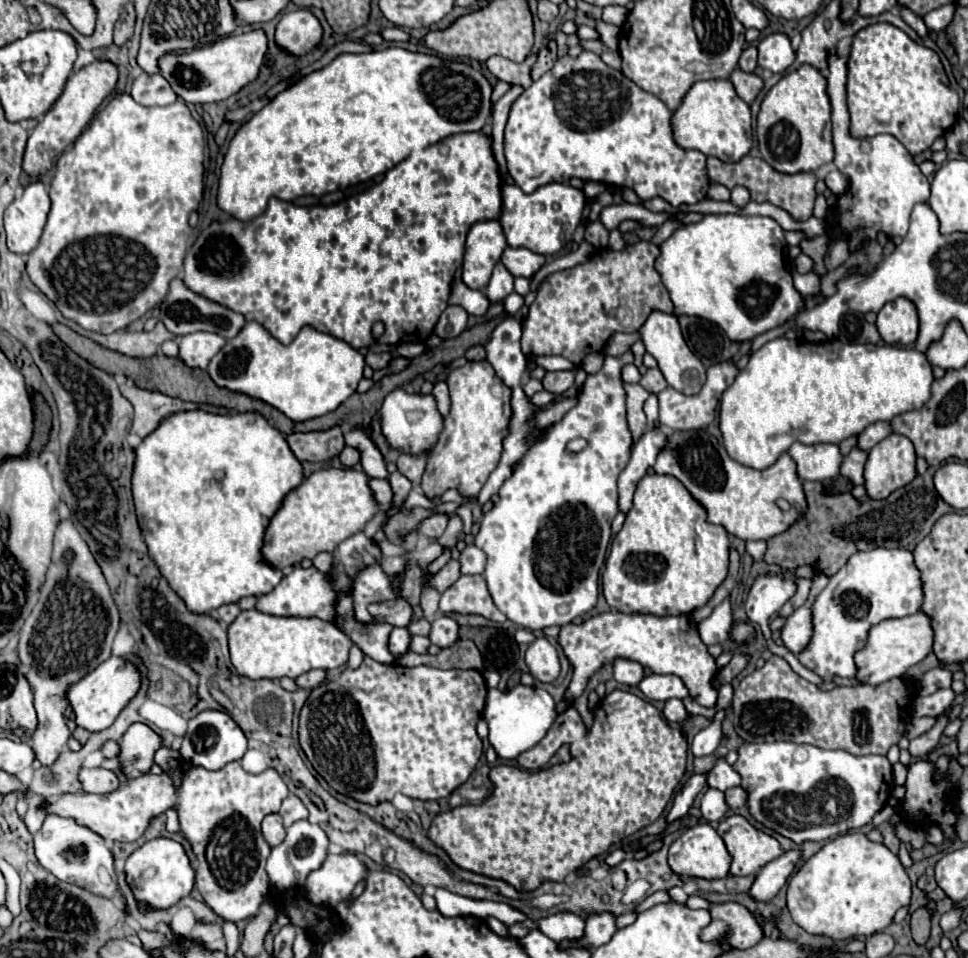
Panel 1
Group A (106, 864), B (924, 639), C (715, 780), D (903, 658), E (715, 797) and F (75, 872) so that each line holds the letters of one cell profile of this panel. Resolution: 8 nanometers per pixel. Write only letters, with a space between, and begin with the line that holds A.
A F
B D
C
E

